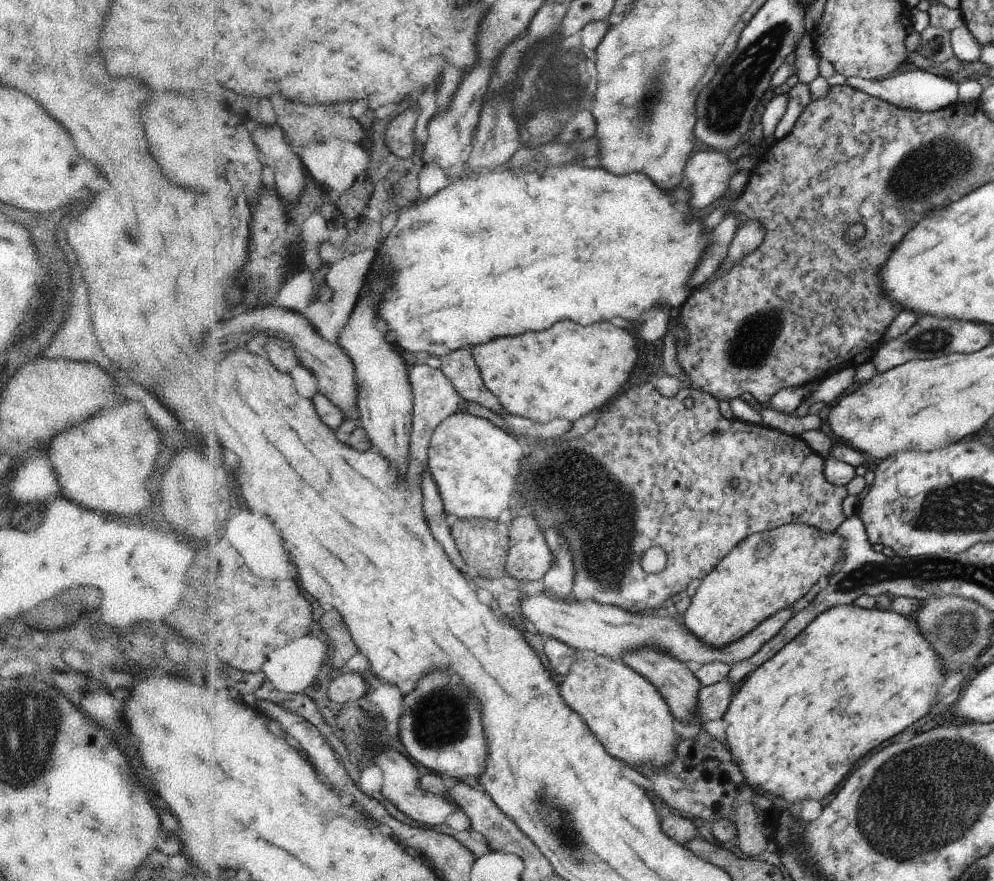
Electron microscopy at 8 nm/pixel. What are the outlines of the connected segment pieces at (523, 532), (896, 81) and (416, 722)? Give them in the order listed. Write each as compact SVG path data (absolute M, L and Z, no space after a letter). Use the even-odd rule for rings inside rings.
M527 513L507 526L508 553L506 568L516 580L540 580L551 568L551 553L545 542L545 533Z
M918 68L918 70L908 70L908 72L893 74L892 78L870 80L848 77L845 84L855 87L856 90L864 90L866 94L885 99L901 109L929 113L950 107L957 102L958 82L951 81L951 79L948 76L944 76L944 74L932 74L924 68Z
M434 668L434 670L430 670L420 682L418 682L418 686L416 686L416 690L408 694L408 696L404 697L403 705L408 712L406 716L401 718L399 722L399 731L402 743L406 748L406 751L415 760L422 763L428 769L434 770L438 774L446 774L448 776L457 777L460 781L474 779L476 781L480 780L480 776L484 774L484 770L486 770L486 760L488 760L488 738L486 738L486 732L484 732L484 726L482 726L482 720L480 720L480 716L482 716L482 706L480 706L480 702L474 698L474 694L472 694L472 690L458 678L458 676L454 676L454 672L450 670L450 668Z

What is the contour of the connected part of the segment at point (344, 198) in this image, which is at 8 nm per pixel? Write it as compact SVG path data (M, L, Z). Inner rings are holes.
M363 176L359 177L356 185L352 186L352 188L348 188L344 194L340 194L339 197L335 196L335 205L344 220L348 221L358 216L362 216L362 210L366 207L366 204L368 204L370 196L372 196L372 188L374 188L375 193L375 187L373 186L373 183L368 180L368 178L364 178Z

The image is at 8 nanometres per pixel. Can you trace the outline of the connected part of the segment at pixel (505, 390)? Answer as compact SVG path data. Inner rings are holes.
M570 320L556 322L556 326L552 326L552 328L548 328L548 330L542 330L542 332L528 332L528 334L514 336L514 338L496 338L496 342L488 342L488 344L474 346L474 348L472 348L472 357L481 375L482 383L497 399L503 412L536 423L552 423L557 419L574 422L587 415L588 412L592 412L592 410L602 410L602 404L606 404L616 392L620 392L620 388L622 388L624 382L628 384L630 373L633 371L639 355L642 355L642 352L636 352L636 340L634 340L634 336L630 336L630 334L628 334L626 330L622 330L622 328L616 328L612 322L598 322L598 324L592 324L592 326L580 326L580 324L570 322Z

